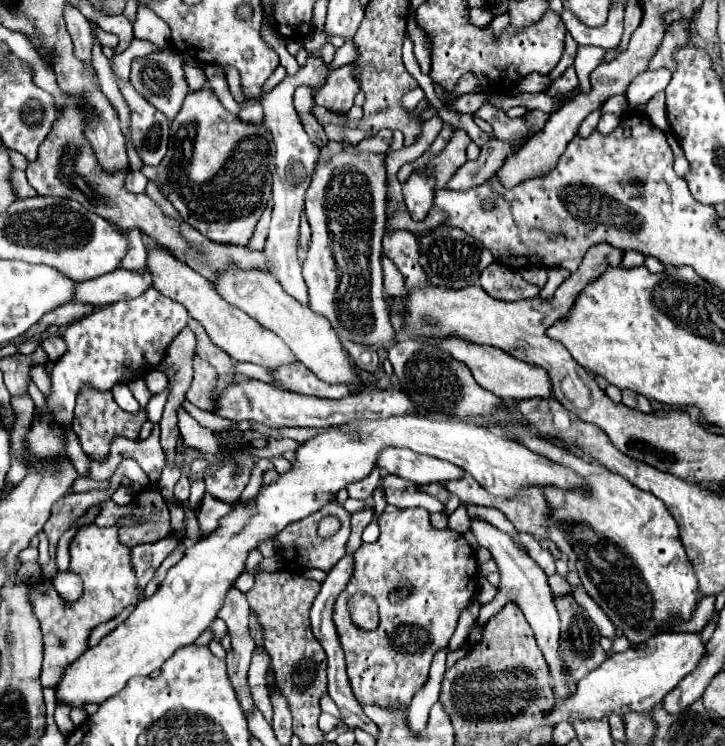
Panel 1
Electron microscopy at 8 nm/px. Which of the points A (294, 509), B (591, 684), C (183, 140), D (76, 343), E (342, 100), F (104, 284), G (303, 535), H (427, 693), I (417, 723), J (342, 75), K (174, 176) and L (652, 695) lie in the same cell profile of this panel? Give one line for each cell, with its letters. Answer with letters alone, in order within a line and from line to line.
A
B L
C K
D
E J
F
G
H I

